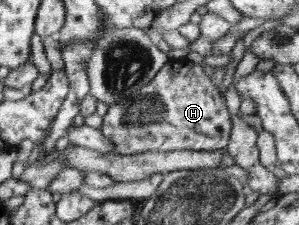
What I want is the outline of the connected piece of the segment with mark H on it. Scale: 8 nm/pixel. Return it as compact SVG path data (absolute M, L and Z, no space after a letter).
M188 58L170 59L154 78L128 99L110 106L102 116L100 132L115 144L114 152L123 155L143 152L166 152L173 150L220 150L225 148L231 135L231 114L219 88L213 83L210 73Z

